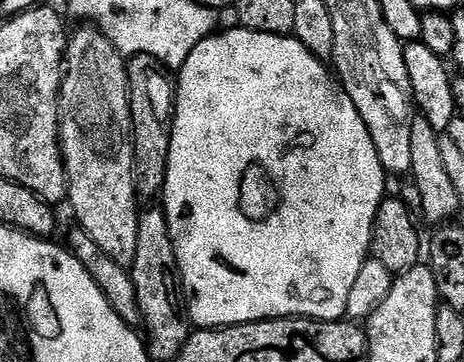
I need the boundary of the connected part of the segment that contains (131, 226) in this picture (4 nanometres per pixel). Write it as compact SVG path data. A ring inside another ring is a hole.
M85 28L89 30L72 31L71 37L67 42L67 49L65 51L65 63L63 66L63 77L61 80L61 154L65 158L65 175L69 181L69 193L67 195L67 206L73 209L73 214L77 217L76 225L80 229L87 232L87 236L91 236L91 240L95 240L95 244L99 244L99 248L103 248L103 252L107 252L107 256L111 256L111 260L115 260L115 264L129 268L132 267L135 260L135 248L139 241L139 199L137 196L137 189L135 188L135 180L133 179L133 169L135 168L135 144L133 143L133 125L131 124L131 100L129 99L129 68L127 65L126 55L120 54L115 48L115 44L111 44L111 40L107 40L107 36L96 28Z

